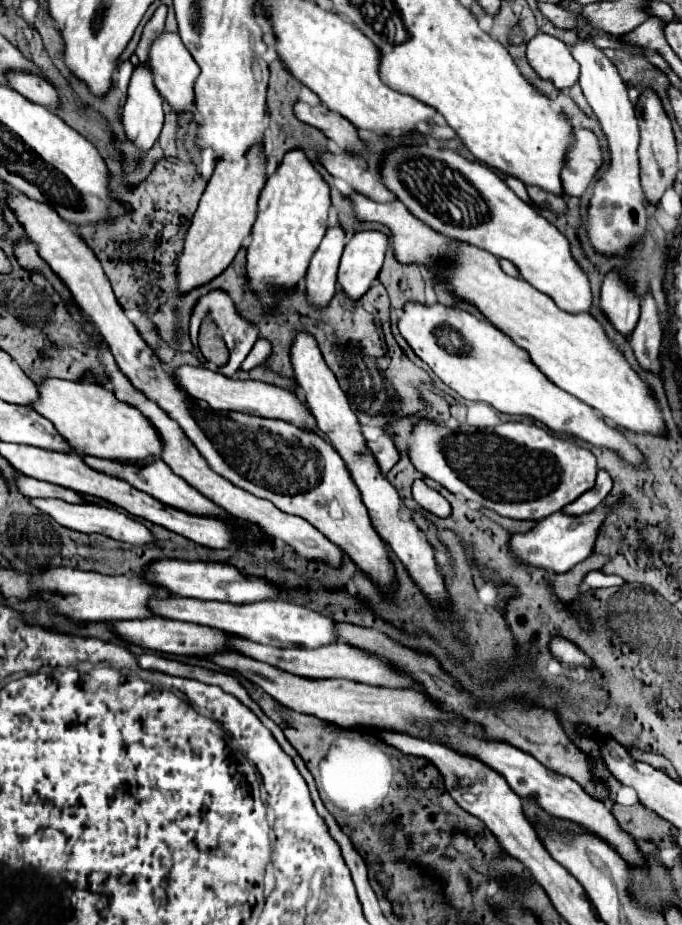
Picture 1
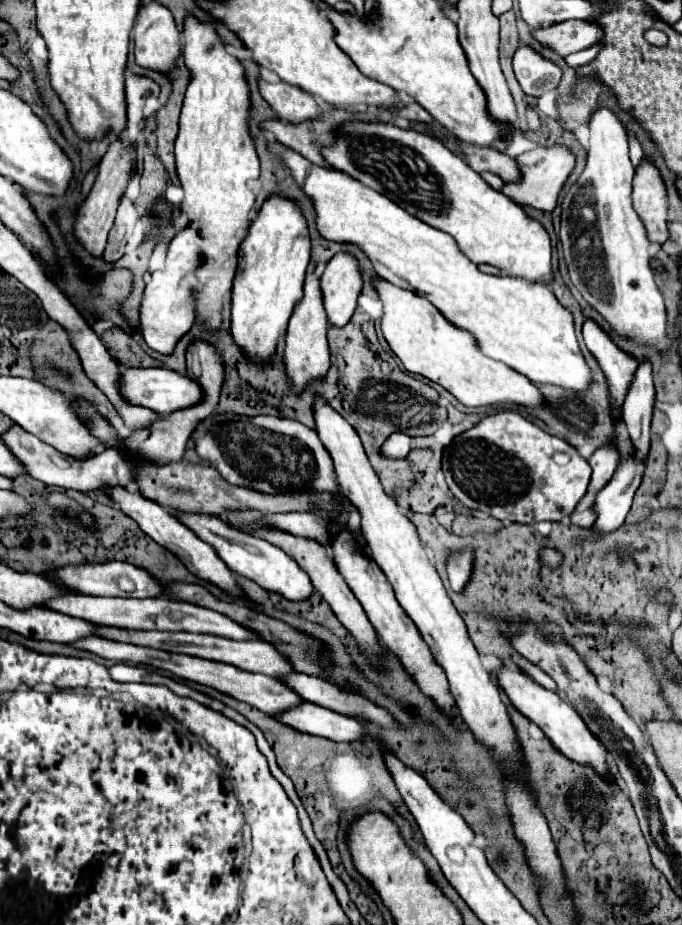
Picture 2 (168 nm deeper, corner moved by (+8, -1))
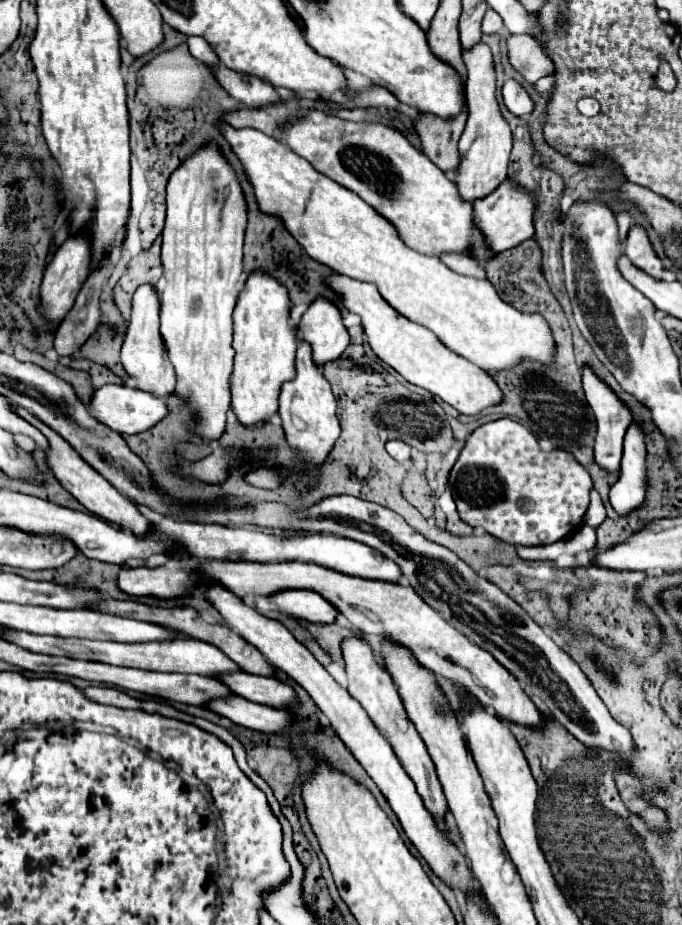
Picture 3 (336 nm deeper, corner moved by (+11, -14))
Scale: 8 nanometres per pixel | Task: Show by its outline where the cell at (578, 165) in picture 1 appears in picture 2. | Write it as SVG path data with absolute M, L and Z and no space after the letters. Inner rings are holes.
M554 145L554 147L536 147L532 151L526 151L518 157L514 157L520 177L518 181L510 181L504 183L504 187L500 189L500 193L504 193L508 199L512 199L516 205L520 207L532 207L538 211L552 211L556 207L556 199L560 189L564 187L568 175L574 169L574 155L570 153L568 147L564 145Z

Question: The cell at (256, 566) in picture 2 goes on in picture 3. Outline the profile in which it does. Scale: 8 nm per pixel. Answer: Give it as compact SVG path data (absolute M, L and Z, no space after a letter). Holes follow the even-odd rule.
M279 590L269 594L267 600L275 604L281 614L309 624L329 624L337 618L337 610L313 590Z

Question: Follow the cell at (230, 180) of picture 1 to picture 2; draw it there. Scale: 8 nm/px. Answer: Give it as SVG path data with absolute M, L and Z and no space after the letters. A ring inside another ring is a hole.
M184 229L178 233L166 253L164 269L148 275L144 297L140 303L140 333L146 345L162 355L172 355L176 343L190 331L194 323L194 285L190 281L190 273L196 271L200 261L198 237L194 229Z

